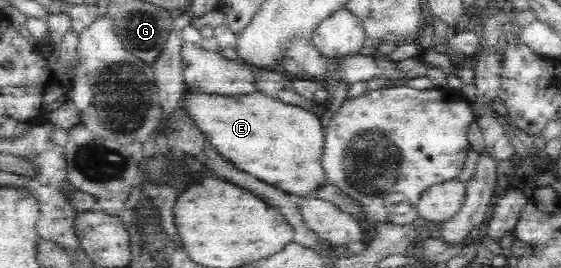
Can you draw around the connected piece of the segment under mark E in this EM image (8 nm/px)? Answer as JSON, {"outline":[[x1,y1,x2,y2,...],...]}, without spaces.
{"outline":[[190,91,181,104,214,150,238,170,276,186,296,200,326,186,320,163,325,132,315,111,286,104,260,91,245,95]]}

